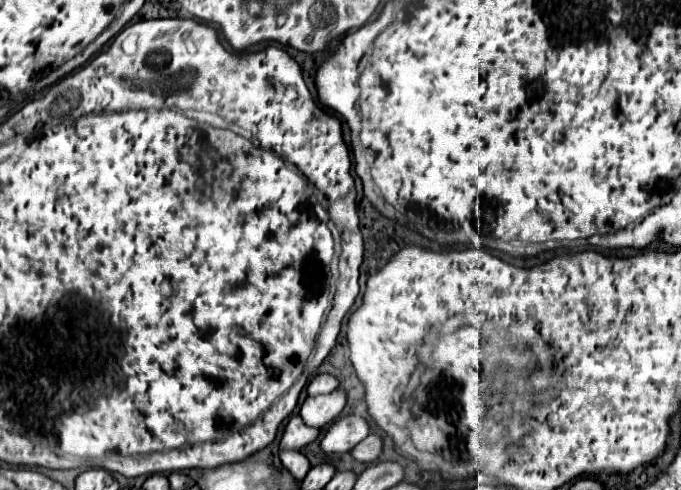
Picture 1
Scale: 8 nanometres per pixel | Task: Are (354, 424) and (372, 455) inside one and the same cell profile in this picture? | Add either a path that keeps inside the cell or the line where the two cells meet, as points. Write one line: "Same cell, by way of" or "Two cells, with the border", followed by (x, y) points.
Two cells, with the border (351, 453), (352, 449), (354, 449), (354, 447), (356, 447), (356, 445), (358, 445), (360, 441), (363, 441), (372, 431)

